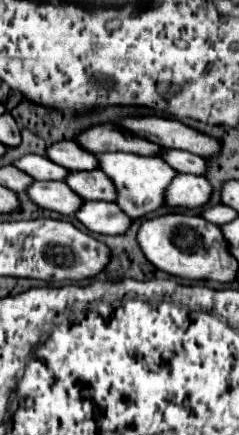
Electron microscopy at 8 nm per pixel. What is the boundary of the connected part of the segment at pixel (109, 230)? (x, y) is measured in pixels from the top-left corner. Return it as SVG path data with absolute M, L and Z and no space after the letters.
M84 201L84 205L76 213L76 219L86 225L92 233L104 235L124 235L132 225L132 219L116 203L108 201Z

